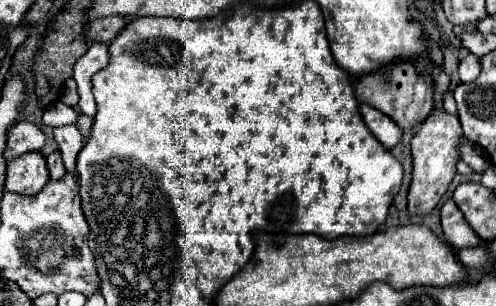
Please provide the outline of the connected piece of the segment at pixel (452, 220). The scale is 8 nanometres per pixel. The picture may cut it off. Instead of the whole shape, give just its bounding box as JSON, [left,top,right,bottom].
[441,199,479,249]

